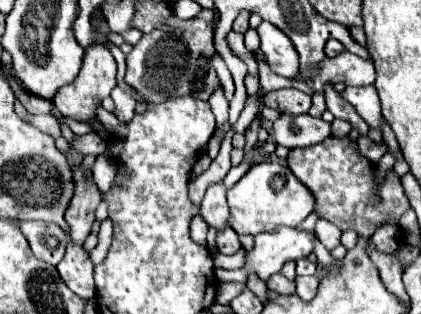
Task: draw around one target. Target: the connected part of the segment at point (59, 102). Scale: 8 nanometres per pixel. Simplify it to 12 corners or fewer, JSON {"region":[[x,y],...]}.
{"region":[[91,18],[95,44],[85,48],[77,78],[59,88],[53,104],[79,122],[115,88],[117,64],[107,34]]}

